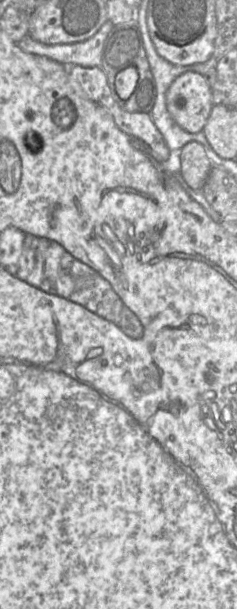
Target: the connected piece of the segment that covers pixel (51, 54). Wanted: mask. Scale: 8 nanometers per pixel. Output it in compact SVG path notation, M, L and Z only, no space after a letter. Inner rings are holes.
M107 20L101 28L87 40L65 44L44 44L27 34L17 42L27 53L51 58L63 65L80 65L84 67L100 67L103 61L106 39L114 24Z

